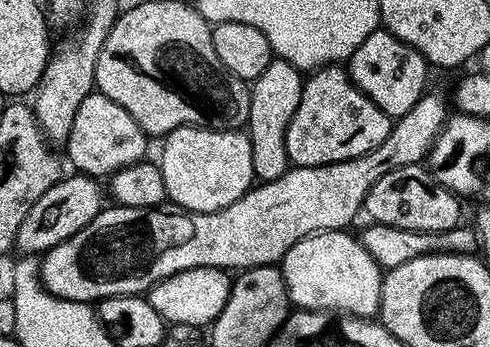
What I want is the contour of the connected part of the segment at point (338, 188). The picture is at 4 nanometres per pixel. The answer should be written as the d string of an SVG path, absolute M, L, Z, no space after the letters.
M425 92L414 104L414 108L406 112L406 116L393 121L392 133L386 136L386 140L382 140L382 144L378 144L378 148L345 162L290 168L272 182L261 181L253 185L234 204L209 214L195 214L193 210L179 208L164 210L163 205L109 205L98 216L94 216L94 220L90 220L86 228L74 232L74 236L62 240L62 244L43 255L39 265L40 281L44 289L49 290L56 298L64 298L68 302L98 304L104 298L143 295L164 278L190 268L216 266L225 272L243 272L249 266L271 266L279 263L284 253L294 248L294 244L298 244L303 238L320 234L323 230L351 227L351 222L356 217L361 217L370 188L374 188L374 184L378 184L378 180L382 180L386 172L403 166L415 166L427 159L428 151L440 135L440 129L444 127L449 114L450 110L444 107L442 95Z

